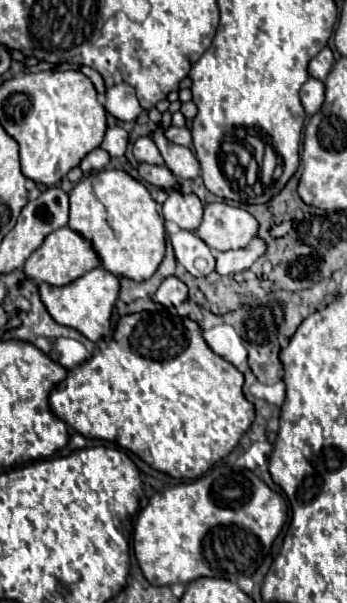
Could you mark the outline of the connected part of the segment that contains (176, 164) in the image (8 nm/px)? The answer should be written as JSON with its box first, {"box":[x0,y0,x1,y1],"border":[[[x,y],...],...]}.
{"box":[152,127,200,179],"border":[[[160,127],[152,133],[152,139],[154,139],[154,143],[158,145],[158,149],[160,149],[162,157],[164,157],[166,167],[176,177],[180,177],[180,179],[196,179],[200,175],[200,163],[198,163],[196,155],[188,147],[174,145],[174,143],[166,141]]]}

